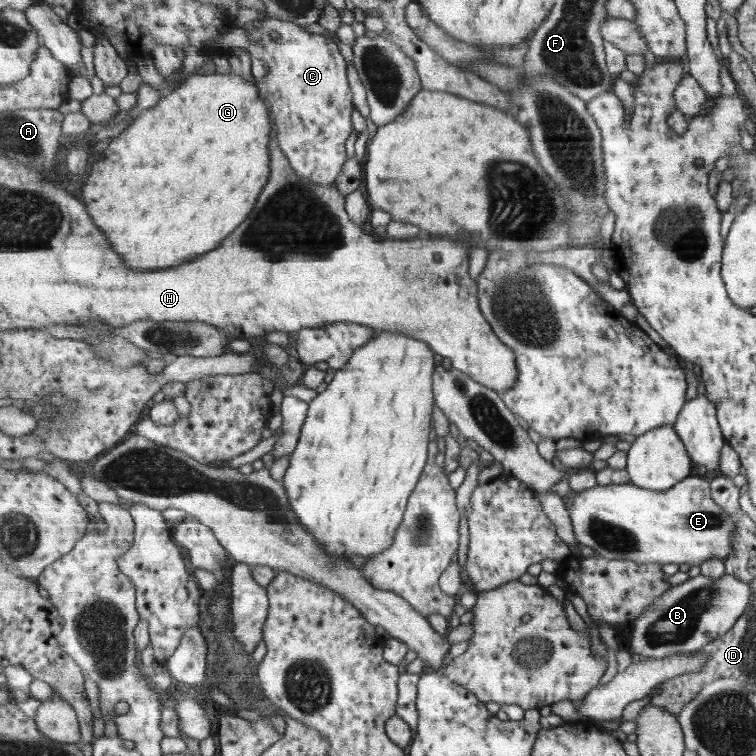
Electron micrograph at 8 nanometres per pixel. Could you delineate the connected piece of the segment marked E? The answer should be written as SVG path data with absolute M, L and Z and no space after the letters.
M695 473L673 486L673 489L665 491L647 490L632 483L617 484L617 486L595 485L593 488L578 492L568 509L577 541L607 559L632 560L638 564L675 563L692 566L701 565L711 558L727 560L731 554L735 554L735 543L733 543L735 521L714 501L709 480Z

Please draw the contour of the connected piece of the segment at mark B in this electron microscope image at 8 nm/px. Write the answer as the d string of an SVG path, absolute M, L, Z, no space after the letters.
M729 573L721 578L711 578L703 574L691 577L672 586L636 620L636 627L630 638L630 650L639 656L653 658L700 651L735 626L735 622L751 606L753 595L749 583Z

